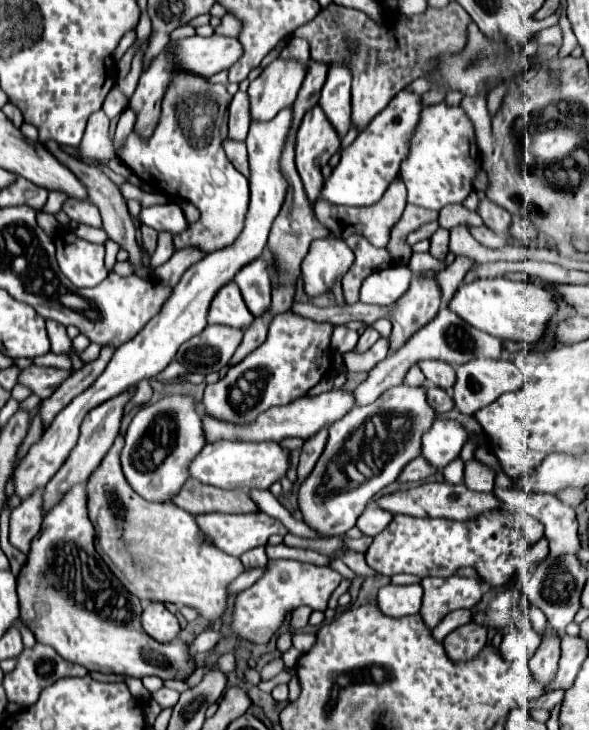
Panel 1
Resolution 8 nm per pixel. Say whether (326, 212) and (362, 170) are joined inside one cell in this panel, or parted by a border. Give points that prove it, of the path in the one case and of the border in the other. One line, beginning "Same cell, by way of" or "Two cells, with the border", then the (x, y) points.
Two cells, with the border (320, 198), (336, 205), (373, 205), (382, 199), (390, 183), (399, 174)

